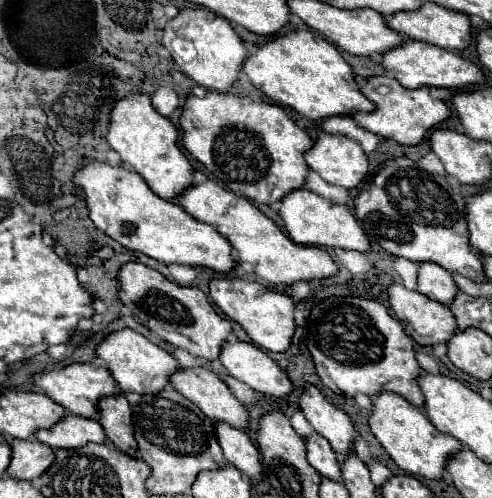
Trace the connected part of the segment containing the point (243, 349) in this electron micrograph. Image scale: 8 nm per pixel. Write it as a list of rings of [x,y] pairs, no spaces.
[[[226,341],[220,351],[220,363],[232,377],[250,385],[254,391],[286,397],[292,391],[292,383],[286,373],[272,361],[260,347],[244,341]]]

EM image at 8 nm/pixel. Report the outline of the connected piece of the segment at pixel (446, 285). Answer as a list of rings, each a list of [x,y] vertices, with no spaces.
[[[420,263],[418,267],[418,287],[416,287],[422,295],[440,301],[444,305],[452,303],[454,295],[456,295],[456,283],[452,281],[452,275],[442,269],[440,265],[434,263]]]

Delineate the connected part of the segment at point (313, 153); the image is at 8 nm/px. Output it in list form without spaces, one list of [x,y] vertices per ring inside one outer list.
[[[320,133],[312,149],[304,153],[304,159],[324,181],[344,189],[356,187],[368,173],[366,153],[346,135]]]

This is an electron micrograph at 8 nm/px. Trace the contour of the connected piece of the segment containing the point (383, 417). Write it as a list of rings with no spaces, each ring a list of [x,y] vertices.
[[[380,393],[378,397],[374,397],[368,423],[370,423],[374,437],[386,449],[386,453],[394,459],[394,463],[406,473],[412,473],[418,477],[442,479],[446,459],[452,453],[460,451],[462,447],[458,439],[434,429],[428,417],[418,407],[410,405],[404,397],[398,397],[398,393]]]

